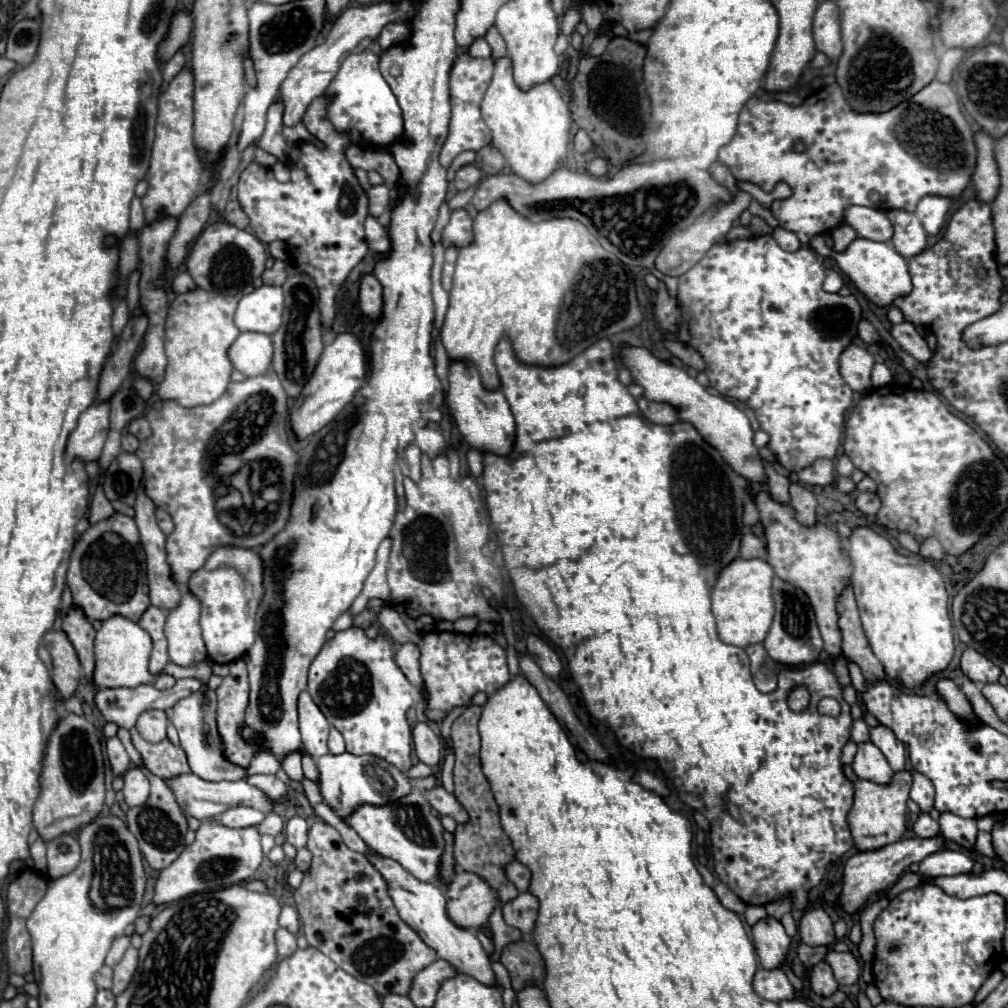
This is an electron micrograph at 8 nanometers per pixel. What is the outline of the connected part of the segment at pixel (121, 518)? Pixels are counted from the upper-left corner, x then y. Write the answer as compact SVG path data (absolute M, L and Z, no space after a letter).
M114 514L112 518L90 526L72 552L68 586L72 590L72 604L80 606L92 622L106 620L110 616L124 616L138 622L150 606L150 600L146 556L140 546L136 522L124 514Z

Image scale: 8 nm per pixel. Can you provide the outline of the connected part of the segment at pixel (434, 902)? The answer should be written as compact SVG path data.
M372 850L366 852L368 862L380 872L380 876L386 882L388 894L394 900L394 906L400 914L400 918L418 932L418 936L438 952L440 958L450 960L450 964L454 964L454 968L458 968L458 972L474 976L476 980L482 980L482 984L486 984L486 980L494 980L494 972L488 960L486 950L482 948L478 936L474 930L468 928L460 928L456 926L450 916L446 914L446 898L444 898L444 890L440 884L436 882L422 882L418 878L414 878L406 868L402 868L402 864L398 864L392 858L380 856Z

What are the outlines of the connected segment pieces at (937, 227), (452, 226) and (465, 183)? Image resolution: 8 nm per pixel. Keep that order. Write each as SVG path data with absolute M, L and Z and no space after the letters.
M926 196L918 202L916 206L916 216L922 222L924 230L930 236L938 236L948 220L948 210L950 210L950 200L940 198L940 196Z
M458 208L450 214L448 226L442 230L442 246L464 248L468 244L472 244L472 218L464 208Z
M468 164L468 166L462 166L458 172L456 172L456 178L454 178L454 186L458 190L468 190L470 186L478 184L482 180L482 172L474 166L474 164Z

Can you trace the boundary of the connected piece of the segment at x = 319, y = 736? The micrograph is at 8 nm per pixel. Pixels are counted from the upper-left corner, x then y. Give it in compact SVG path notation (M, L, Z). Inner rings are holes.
M302 692L298 698L298 714L300 714L300 734L302 734L304 748L314 758L328 754L326 740L328 740L330 724L308 692Z

